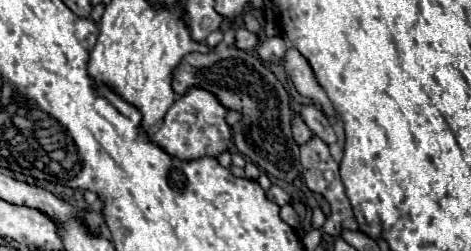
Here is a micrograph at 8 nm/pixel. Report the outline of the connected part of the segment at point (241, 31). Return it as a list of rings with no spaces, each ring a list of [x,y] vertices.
[[[237,28],[237,32],[235,32],[235,46],[237,46],[237,48],[241,48],[241,50],[251,50],[251,48],[255,48],[257,42],[259,42],[259,38],[257,38],[255,34],[247,32],[245,28]]]

